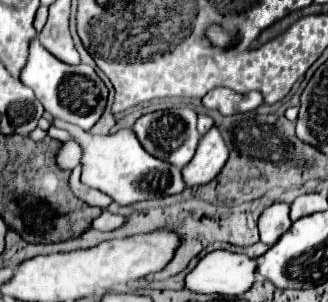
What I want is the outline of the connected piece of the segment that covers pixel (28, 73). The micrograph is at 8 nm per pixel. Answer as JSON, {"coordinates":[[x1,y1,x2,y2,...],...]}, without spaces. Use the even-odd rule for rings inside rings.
{"coordinates":[[34,39,30,43,30,57,20,75,20,81,36,93,36,99,42,103,44,111,48,111,56,119,78,125,84,131,90,131,104,113,108,89,106,89,104,81,96,75,96,71,84,63,66,65,66,63,58,61,52,53,48,53,40,45,38,39]]}

